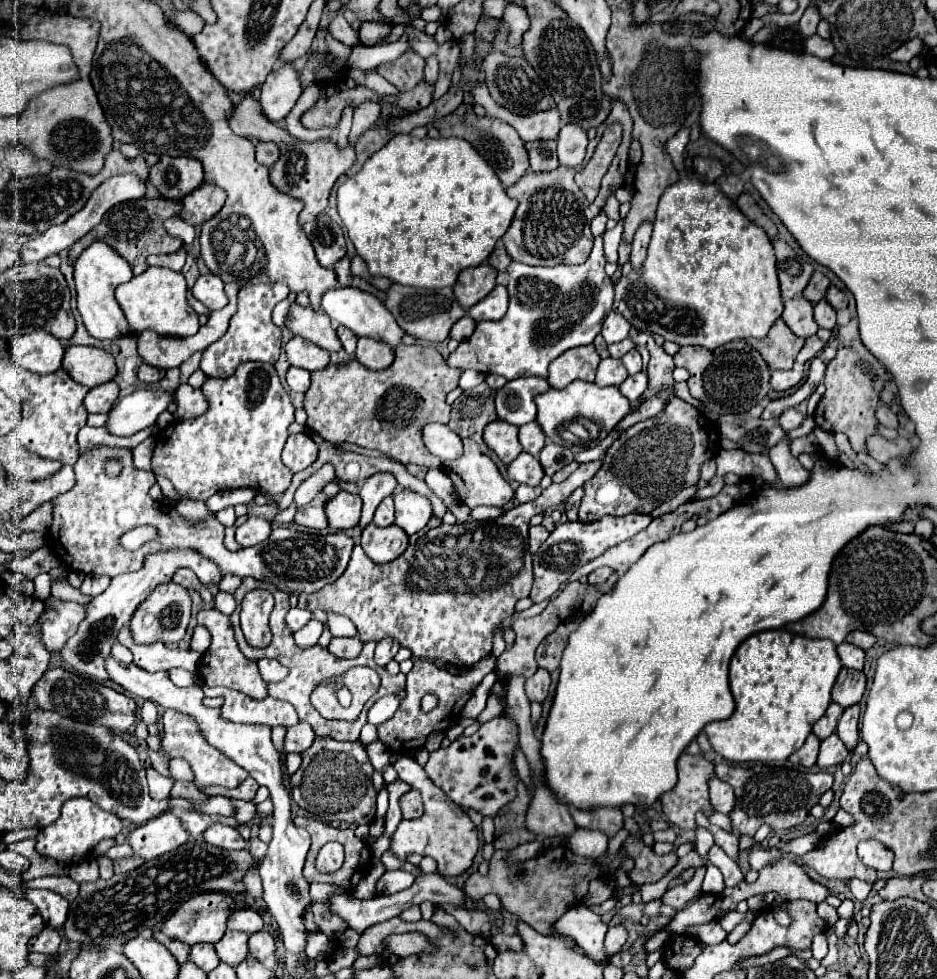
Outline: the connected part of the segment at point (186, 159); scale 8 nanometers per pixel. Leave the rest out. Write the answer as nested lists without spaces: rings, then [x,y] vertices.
[[[160,156],[150,168],[148,182],[158,188],[164,198],[182,200],[204,182],[202,164],[190,156]]]

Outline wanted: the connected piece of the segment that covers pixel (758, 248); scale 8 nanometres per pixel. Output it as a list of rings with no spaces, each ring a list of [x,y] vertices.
[[[682,128],[665,144],[665,150],[670,152],[678,170],[678,182],[666,188],[662,194],[648,256],[642,262],[642,272],[632,270],[628,276],[620,276],[614,284],[614,310],[622,314],[636,330],[660,334],[664,340],[676,342],[678,346],[698,344],[704,348],[718,348],[732,340],[762,338],[780,318],[784,308],[776,278],[774,246],[766,232],[750,222],[736,208],[736,202],[726,198],[716,184],[706,184],[696,172],[686,172],[683,152],[689,138],[690,129]]]

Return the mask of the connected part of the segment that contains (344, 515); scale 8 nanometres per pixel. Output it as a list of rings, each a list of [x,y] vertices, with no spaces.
[[[342,490],[334,498],[330,498],[326,504],[328,526],[334,530],[354,528],[360,522],[360,510],[362,510],[360,496]]]

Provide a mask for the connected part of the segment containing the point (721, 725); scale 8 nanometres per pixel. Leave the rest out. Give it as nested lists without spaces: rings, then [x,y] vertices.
[[[766,630],[746,638],[730,662],[730,688],[736,698],[736,710],[730,718],[704,726],[714,752],[732,762],[784,762],[804,744],[814,722],[824,716],[840,668],[842,664],[832,640],[810,640],[786,630]]]

